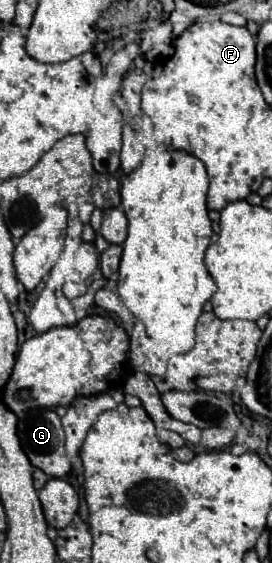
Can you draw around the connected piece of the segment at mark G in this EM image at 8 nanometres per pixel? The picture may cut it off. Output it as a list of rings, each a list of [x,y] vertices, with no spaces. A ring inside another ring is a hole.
[[[32,408],[28,412],[18,414],[18,438],[22,450],[26,452],[34,468],[40,468],[52,478],[62,478],[68,474],[72,462],[64,450],[64,430],[60,424],[60,416],[52,408]]]

